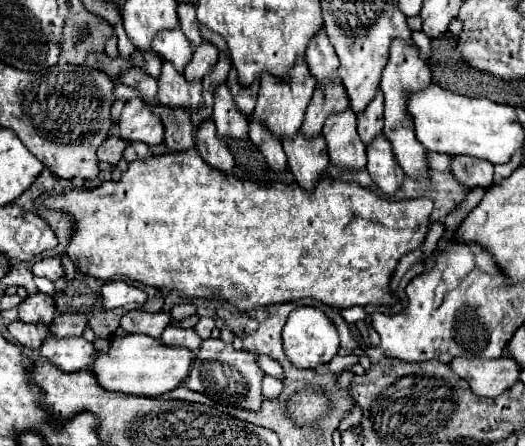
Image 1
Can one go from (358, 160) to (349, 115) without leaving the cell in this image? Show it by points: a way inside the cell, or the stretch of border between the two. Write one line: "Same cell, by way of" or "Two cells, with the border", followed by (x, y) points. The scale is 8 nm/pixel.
Same cell, by way of (358, 151), (354, 136)

